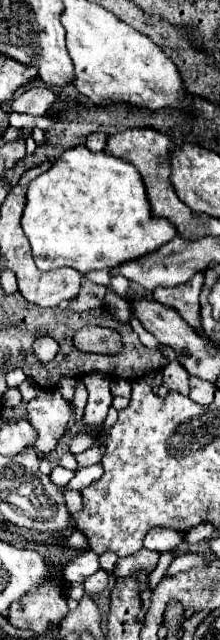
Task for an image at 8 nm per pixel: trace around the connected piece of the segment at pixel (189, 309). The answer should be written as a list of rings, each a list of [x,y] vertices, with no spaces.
[[[157,289],[153,291],[155,301],[175,307],[181,317],[187,319],[197,331],[201,331],[201,317],[199,317],[199,293],[201,289]]]

